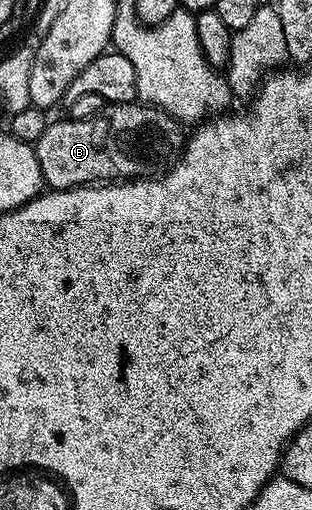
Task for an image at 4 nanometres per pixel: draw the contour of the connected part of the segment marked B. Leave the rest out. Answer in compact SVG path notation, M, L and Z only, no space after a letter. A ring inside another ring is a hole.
M144 103L106 104L91 119L64 119L46 124L35 143L41 180L50 190L76 189L79 185L116 183L133 179L145 169L145 161L164 166L183 148L182 126L169 113Z

